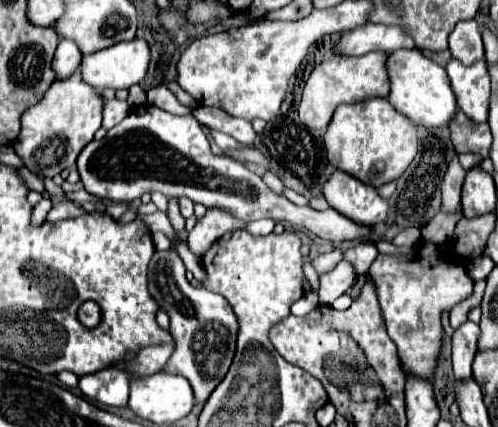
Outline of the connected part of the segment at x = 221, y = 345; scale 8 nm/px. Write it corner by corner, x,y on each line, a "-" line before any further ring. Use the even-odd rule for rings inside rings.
174,249
156,251
150,261
150,293
170,315
170,333
176,341
172,355
172,373
190,381
196,405
204,405
212,395
212,389
224,379
236,349
238,321
232,307
224,297
208,289
196,289
186,279
182,259

